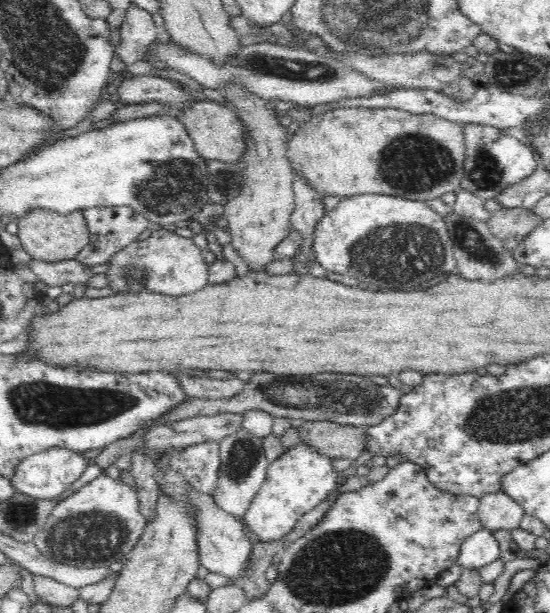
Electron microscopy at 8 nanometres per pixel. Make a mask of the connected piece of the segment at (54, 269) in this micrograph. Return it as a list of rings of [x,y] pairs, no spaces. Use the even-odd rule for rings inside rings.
[[[29,258],[24,263],[48,286],[62,286],[65,283],[87,284],[92,276],[90,267],[73,260],[46,261]]]

